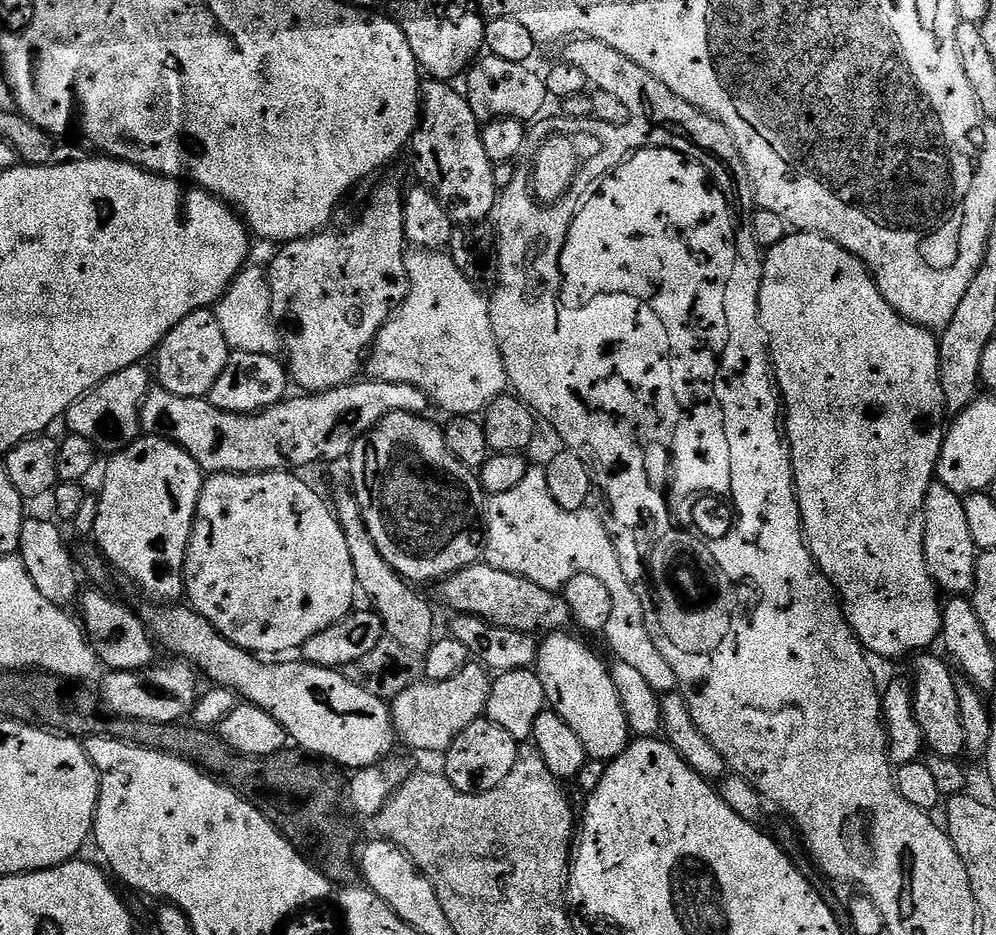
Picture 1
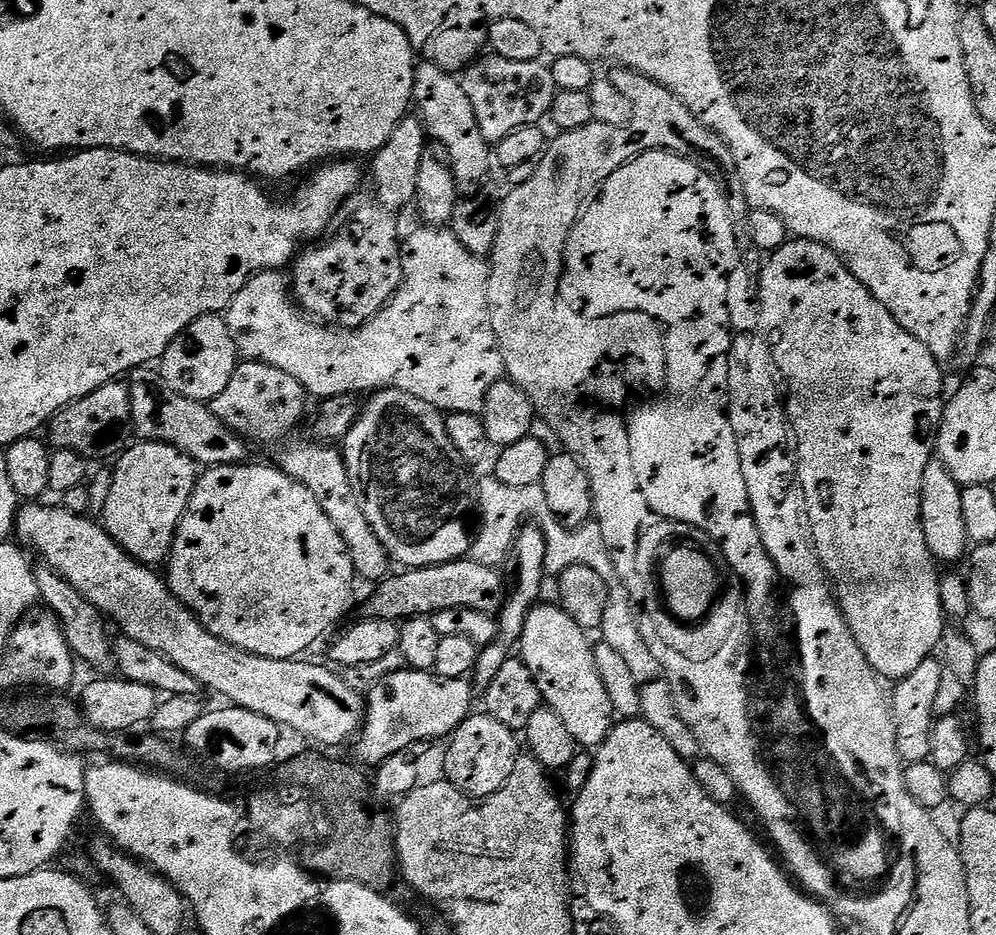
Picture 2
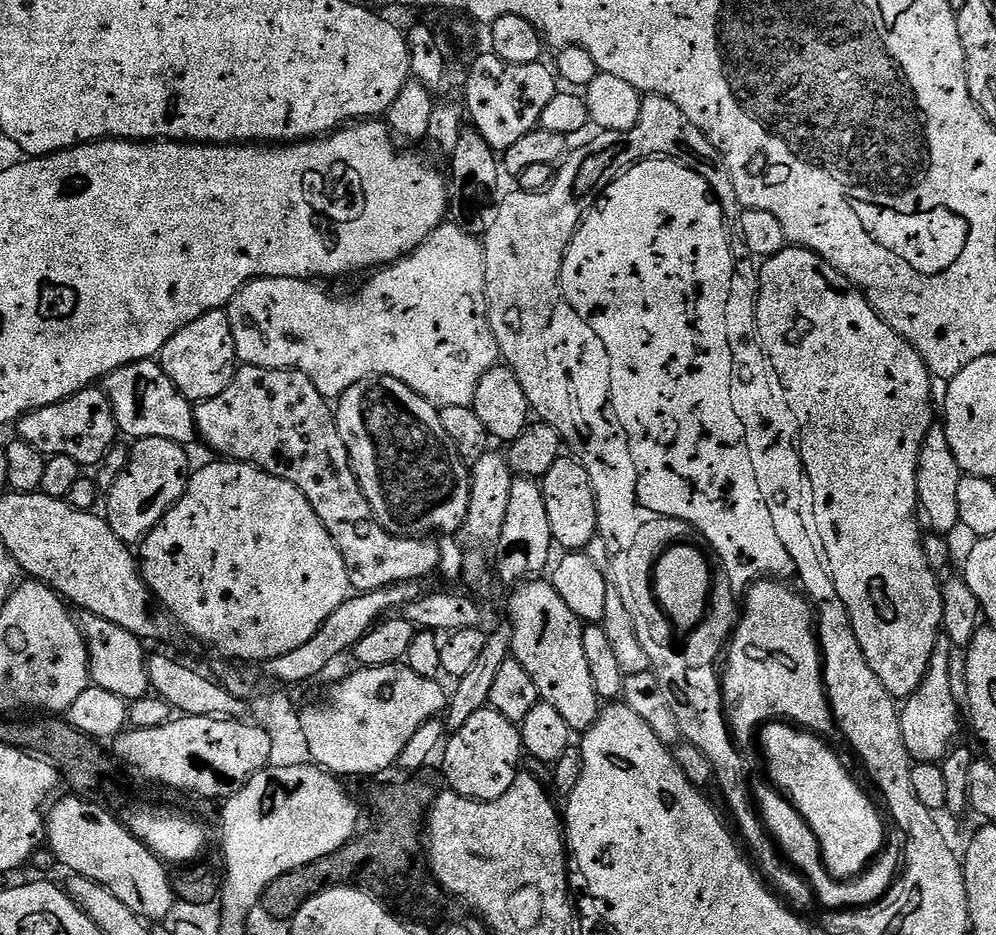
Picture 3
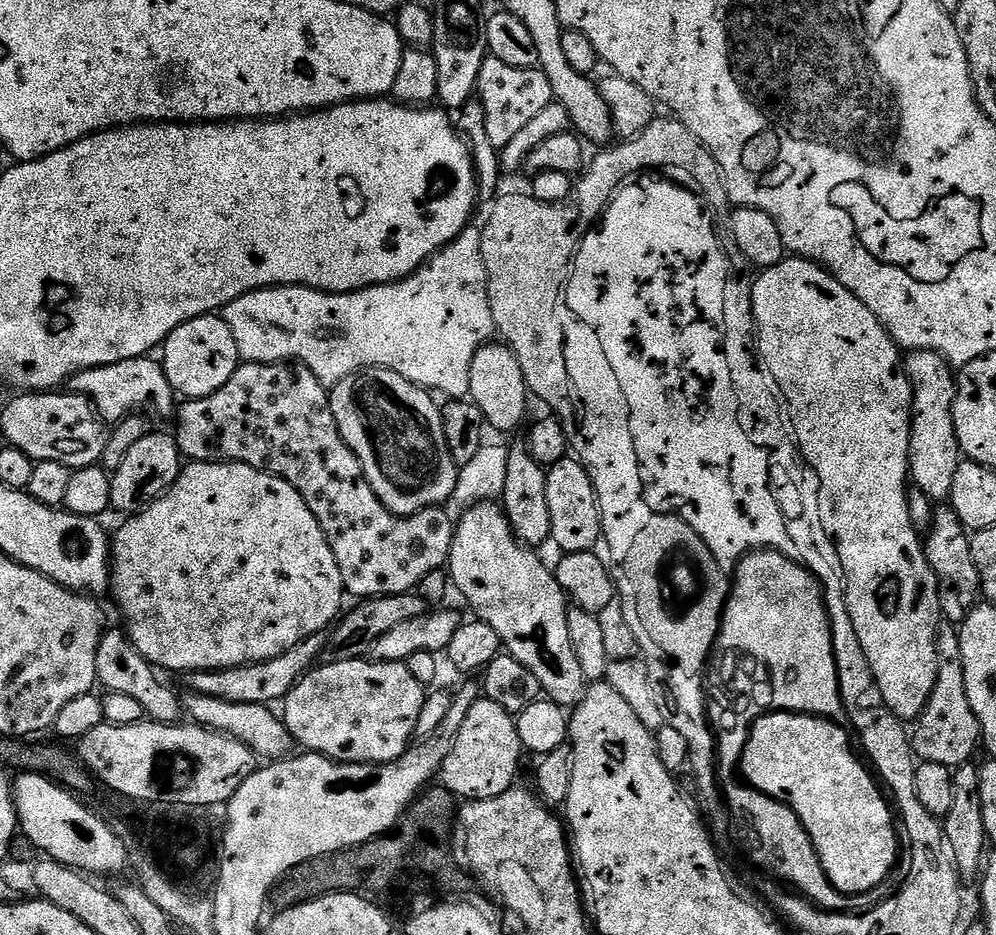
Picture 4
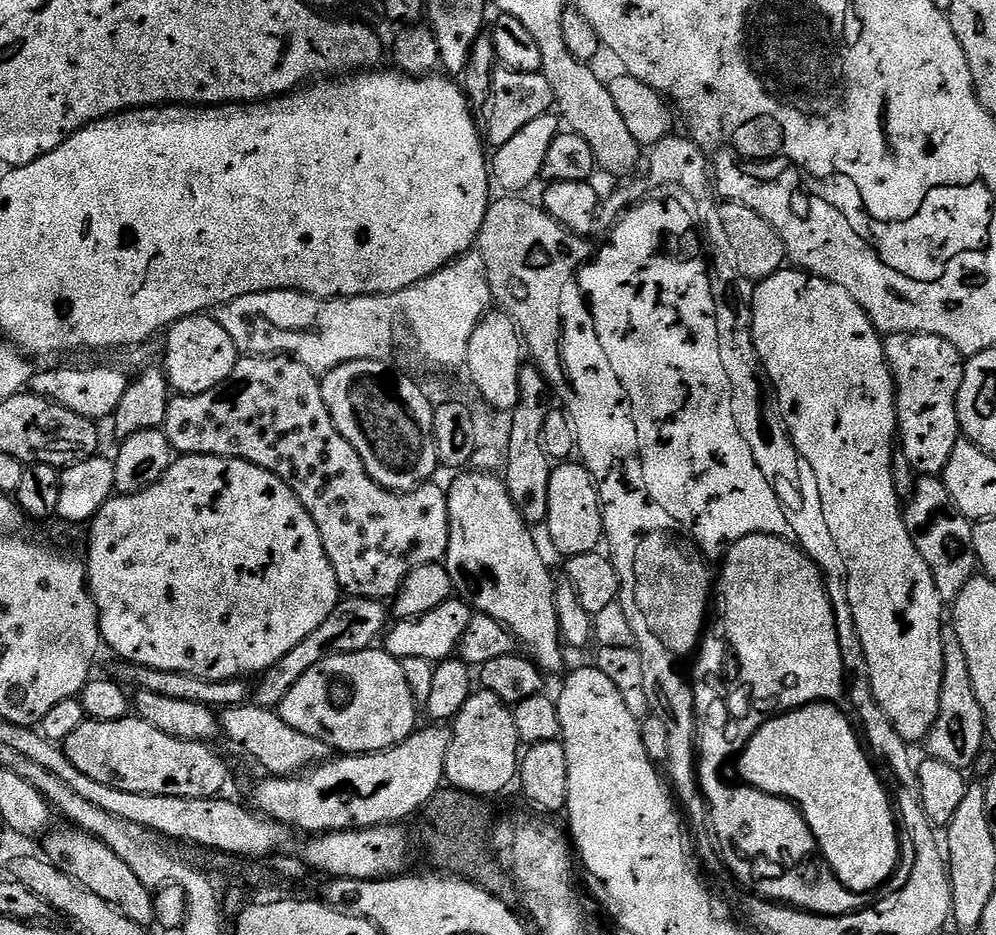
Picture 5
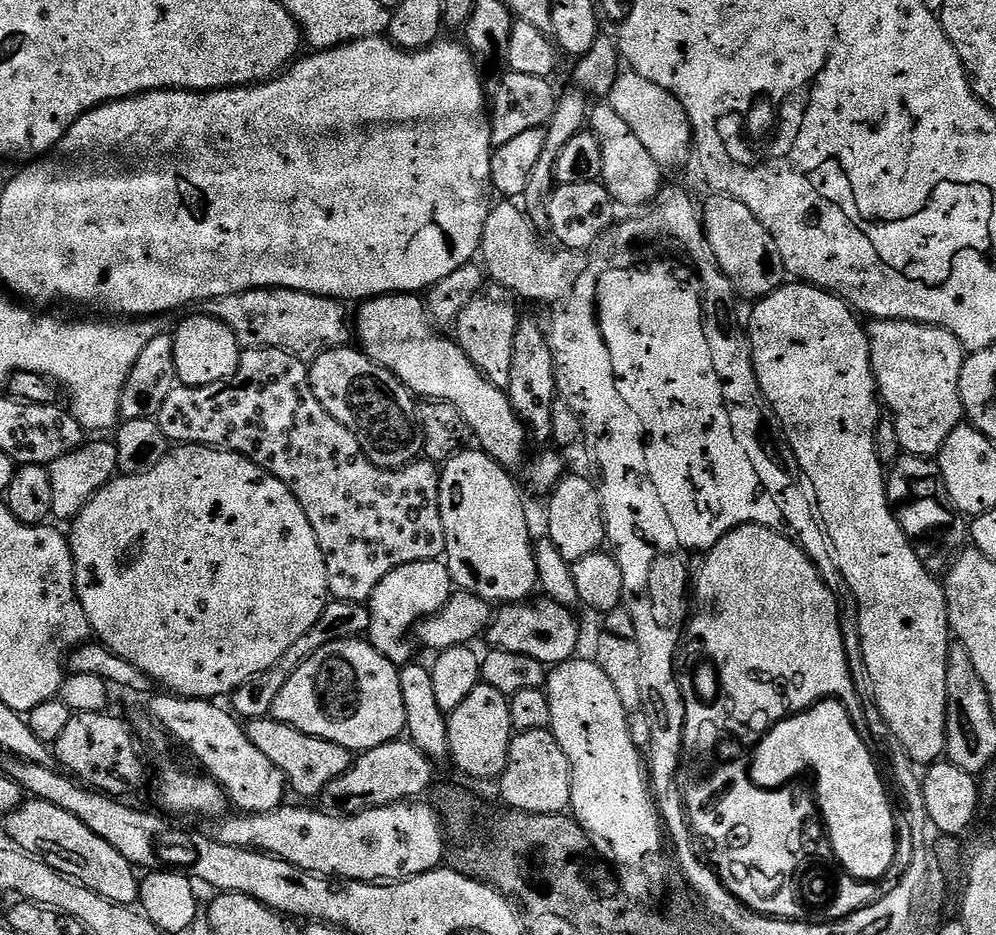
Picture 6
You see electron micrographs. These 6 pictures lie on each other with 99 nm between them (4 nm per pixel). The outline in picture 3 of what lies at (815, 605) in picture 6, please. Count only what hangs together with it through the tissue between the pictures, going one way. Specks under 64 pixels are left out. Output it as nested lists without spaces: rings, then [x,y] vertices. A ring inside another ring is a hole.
[[[775,578],[756,581],[743,597],[742,611],[726,645],[724,668],[722,664],[724,715],[737,742],[748,740],[752,735],[753,739],[758,729],[769,722],[791,722],[824,738],[837,731],[828,693],[824,691],[822,653],[813,605],[788,588],[791,587],[787,583]],[[776,640],[784,640],[784,652],[780,652]]]

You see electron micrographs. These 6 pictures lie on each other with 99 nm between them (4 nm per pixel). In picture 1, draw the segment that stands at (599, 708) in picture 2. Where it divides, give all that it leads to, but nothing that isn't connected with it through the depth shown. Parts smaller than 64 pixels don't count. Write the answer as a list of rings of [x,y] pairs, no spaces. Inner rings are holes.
[[[567,631],[553,632],[543,637],[536,653],[534,670],[546,690],[546,704],[557,712],[578,734],[582,746],[594,760],[610,762],[628,749],[628,712],[622,710],[622,698],[614,690],[614,678],[609,665],[603,664],[582,641],[581,637],[568,636]]]

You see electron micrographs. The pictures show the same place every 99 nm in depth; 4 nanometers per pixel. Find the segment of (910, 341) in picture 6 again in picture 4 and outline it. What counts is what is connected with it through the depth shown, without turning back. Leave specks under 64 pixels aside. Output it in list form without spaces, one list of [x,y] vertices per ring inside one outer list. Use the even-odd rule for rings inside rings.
[[[908,352],[904,360],[904,369],[912,383],[912,429],[908,451],[910,480],[933,502],[944,502],[950,497],[950,486],[954,486],[954,474],[962,462],[952,413],[957,373],[948,361],[933,352]]]

